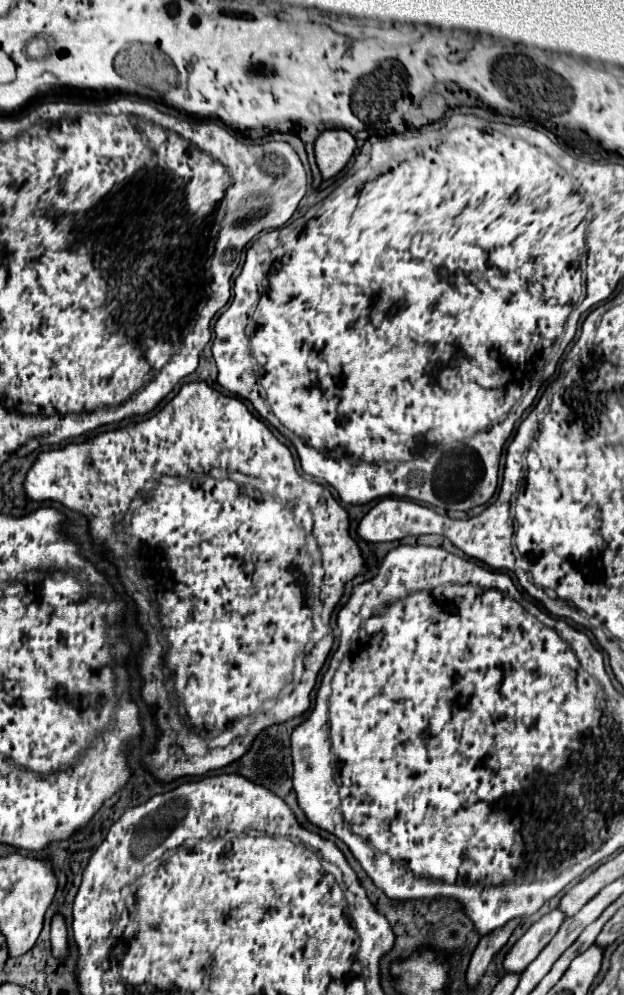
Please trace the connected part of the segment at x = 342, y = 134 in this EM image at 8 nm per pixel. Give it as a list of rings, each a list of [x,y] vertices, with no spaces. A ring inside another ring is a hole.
[[[326,130],[314,144],[316,164],[323,180],[336,176],[356,150],[356,140],[348,130]]]

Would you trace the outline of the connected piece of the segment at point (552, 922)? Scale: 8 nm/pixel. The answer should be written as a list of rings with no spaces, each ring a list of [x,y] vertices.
[[[552,910],[550,914],[534,922],[528,928],[528,932],[504,956],[504,964],[502,964],[504,970],[508,974],[520,974],[540,954],[540,950],[552,940],[552,936],[558,932],[562,922],[564,922],[564,914],[560,910]]]

